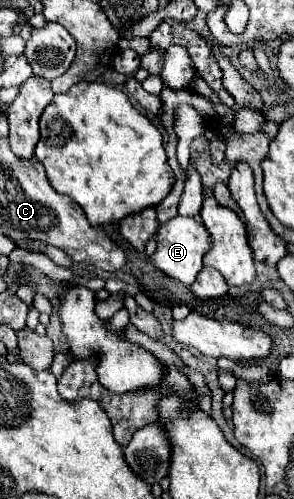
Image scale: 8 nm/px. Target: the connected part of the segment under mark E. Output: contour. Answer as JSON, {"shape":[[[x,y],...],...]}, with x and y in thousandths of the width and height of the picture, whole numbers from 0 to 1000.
{"shape":[[[602,431],[602,435],[561,443],[554,451],[541,451],[541,459],[534,459],[534,499],[514,511],[514,523],[561,551],[616,563],[622,571],[650,571],[663,563],[670,547],[690,535],[684,519],[690,519],[697,503],[711,503],[711,495],[718,495],[718,479],[711,479],[711,467],[697,463],[697,455],[684,447],[670,447],[663,439]]]}

